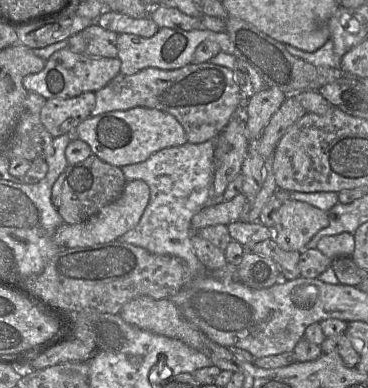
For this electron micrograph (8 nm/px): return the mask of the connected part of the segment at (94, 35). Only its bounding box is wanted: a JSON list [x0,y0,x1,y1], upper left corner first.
[68,22,118,58]

